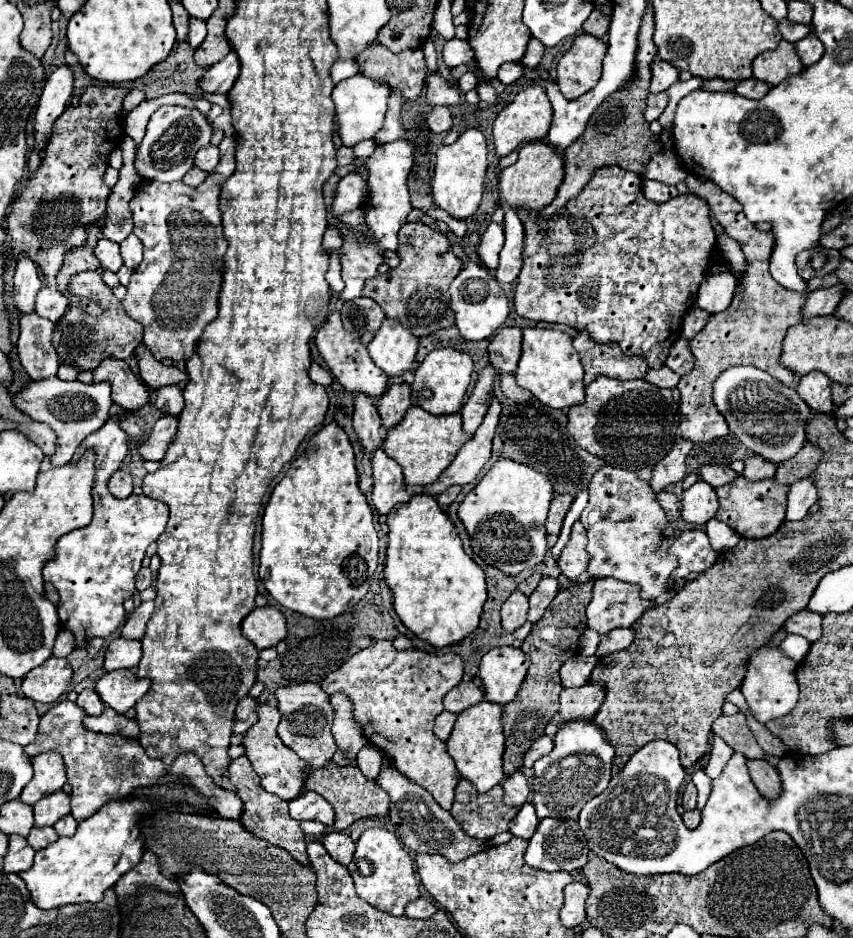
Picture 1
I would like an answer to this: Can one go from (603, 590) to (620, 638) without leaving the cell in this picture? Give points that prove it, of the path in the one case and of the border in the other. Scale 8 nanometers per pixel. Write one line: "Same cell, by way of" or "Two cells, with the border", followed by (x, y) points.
Two cells, with the border (595, 656), (596, 649), (598, 648), (598, 643), (600, 643), (601, 636), (604, 633), (608, 633), (608, 631), (611, 631), (612, 629), (632, 627)

